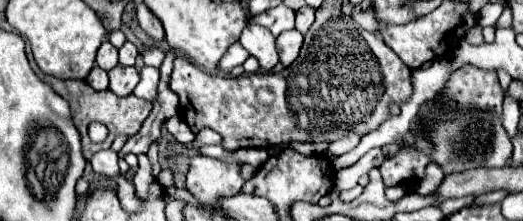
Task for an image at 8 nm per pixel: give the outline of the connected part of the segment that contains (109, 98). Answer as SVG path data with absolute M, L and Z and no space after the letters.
M30 62L30 64L32 64L32 68L34 68L34 72L38 74L38 78L44 80L46 84L50 84L50 86L70 104L74 126L78 128L78 132L80 132L80 136L82 136L82 152L84 152L84 158L86 158L86 160L90 160L98 150L106 150L106 148L112 146L112 144L102 144L102 142L100 142L100 144L94 144L94 142L88 138L88 126L90 126L92 122L104 124L104 126L108 128L108 134L110 134L110 136L128 134L130 137L138 133L140 124L142 124L144 118L148 118L148 114L150 114L150 106L152 106L152 104L146 102L146 100L136 98L134 94L120 98L120 96L116 96L116 94L110 92L110 90L98 92L98 90L94 90L92 86L88 86L84 80L60 80L60 78L48 76L48 74L44 74L44 72L38 72L34 62Z

